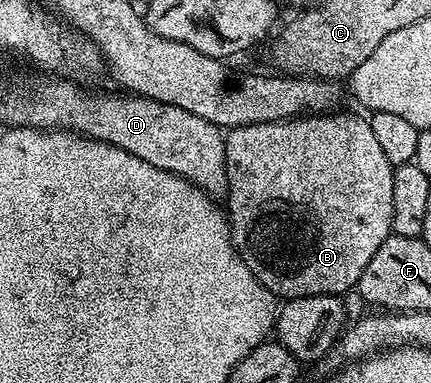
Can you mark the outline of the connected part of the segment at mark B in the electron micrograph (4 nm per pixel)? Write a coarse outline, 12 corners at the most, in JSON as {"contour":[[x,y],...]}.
{"contour":[[367,116],[224,133],[232,244],[278,299],[391,237]]}

